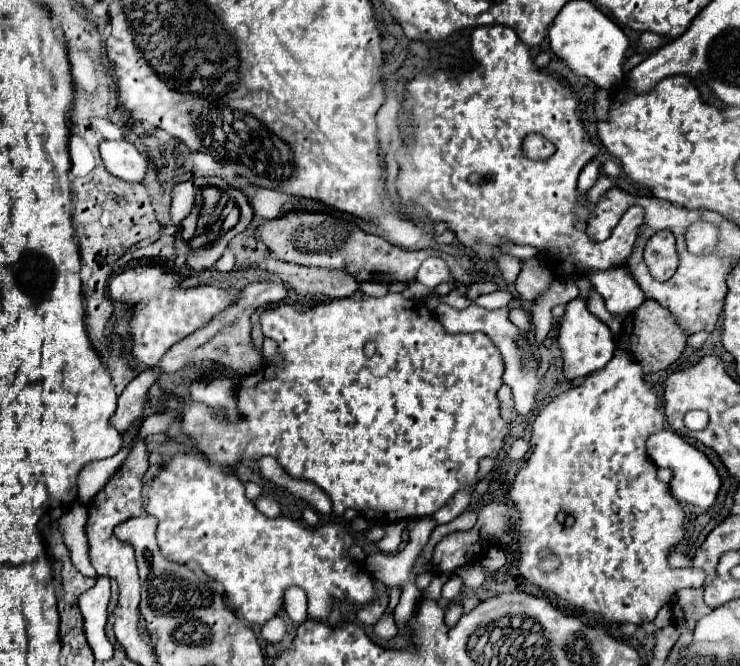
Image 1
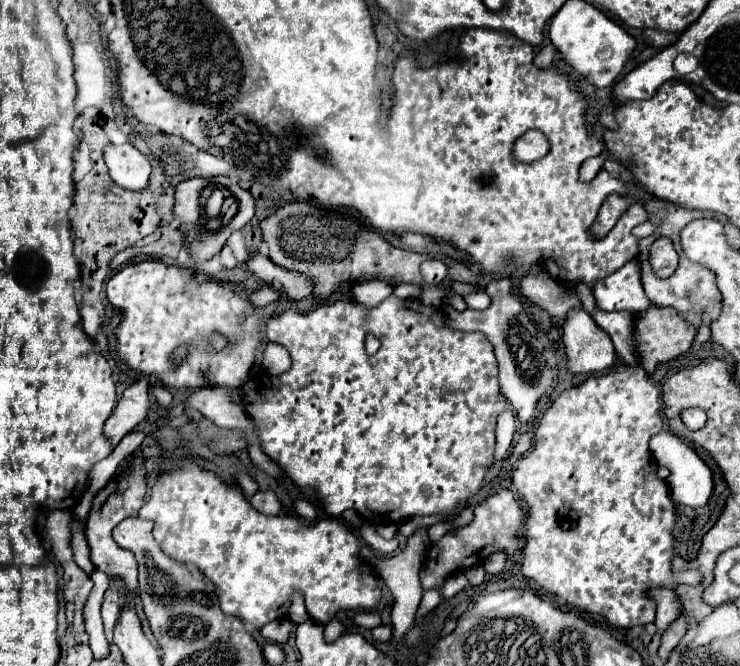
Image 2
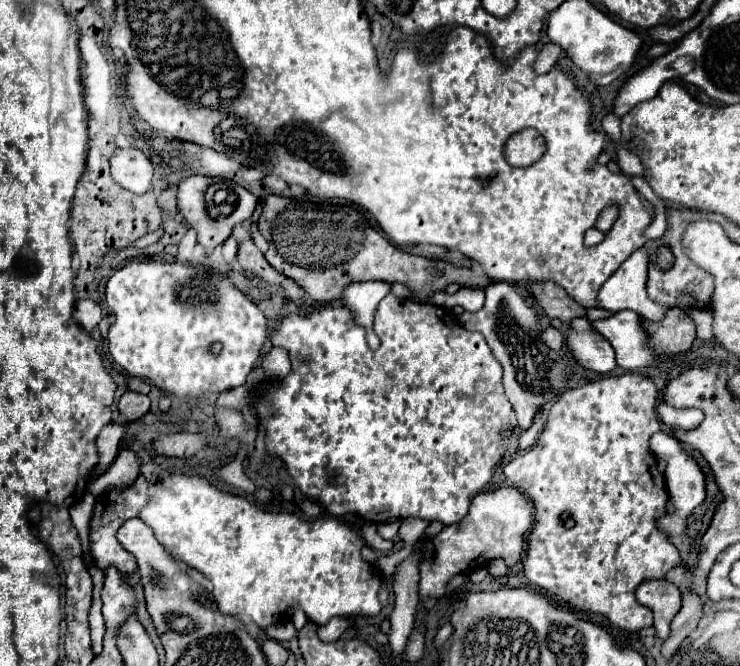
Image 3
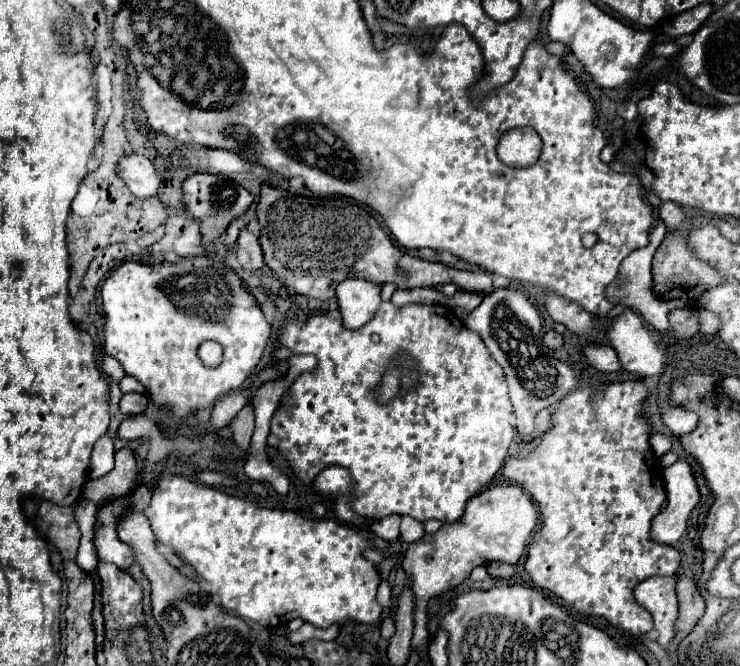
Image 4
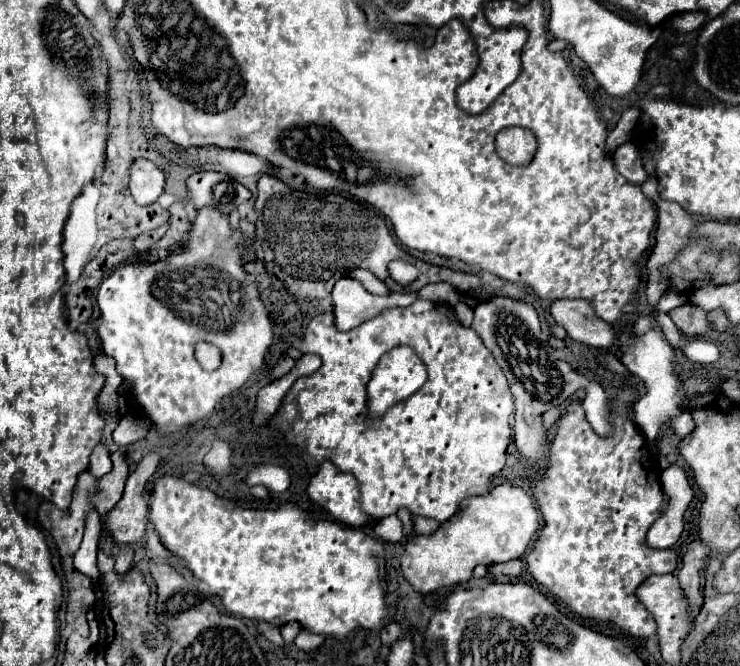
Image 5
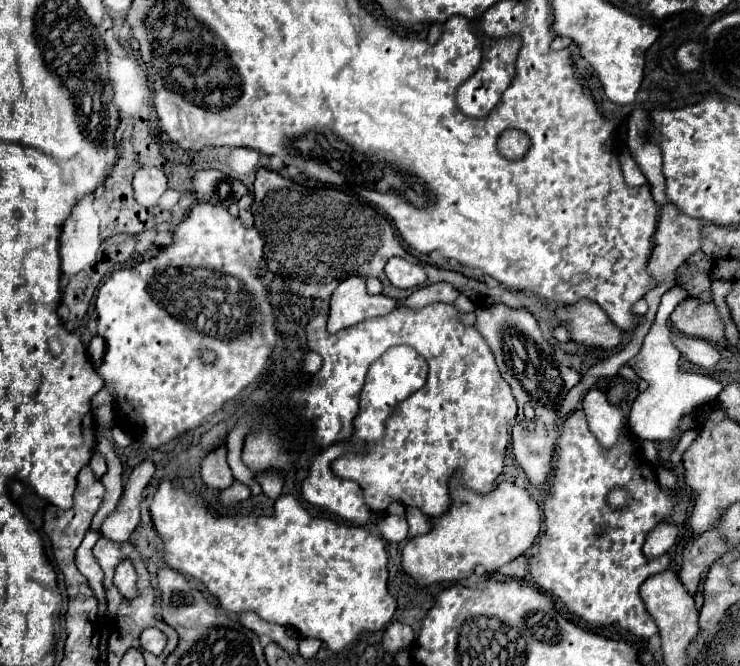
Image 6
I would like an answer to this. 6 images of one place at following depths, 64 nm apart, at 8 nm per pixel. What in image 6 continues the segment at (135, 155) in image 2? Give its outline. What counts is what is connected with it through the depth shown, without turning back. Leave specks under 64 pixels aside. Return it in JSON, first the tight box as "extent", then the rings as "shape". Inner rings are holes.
{"extent":[132,166,168,206],"shape":[[[140,166],[134,172],[132,188],[134,188],[134,198],[138,204],[156,206],[160,196],[168,188],[168,180],[166,180],[162,170],[158,170],[154,166]]]}

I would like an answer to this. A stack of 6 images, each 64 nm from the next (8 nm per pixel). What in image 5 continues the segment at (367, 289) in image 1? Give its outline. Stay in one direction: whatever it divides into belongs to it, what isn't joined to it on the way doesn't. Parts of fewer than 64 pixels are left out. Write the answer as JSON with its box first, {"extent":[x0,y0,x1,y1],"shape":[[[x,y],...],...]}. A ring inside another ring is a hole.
{"extent":[332,278,418,330],"shape":[[[340,278],[332,290],[332,298],[336,328],[352,330],[390,306],[410,306],[412,302],[416,302],[418,292],[394,292],[390,296],[374,296],[362,286],[362,282],[352,278]]]}

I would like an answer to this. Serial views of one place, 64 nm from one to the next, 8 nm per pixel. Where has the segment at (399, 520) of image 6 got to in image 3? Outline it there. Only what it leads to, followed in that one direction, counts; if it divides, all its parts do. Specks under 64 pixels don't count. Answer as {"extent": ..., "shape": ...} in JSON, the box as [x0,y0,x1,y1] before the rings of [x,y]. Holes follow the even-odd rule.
{"extent":[378,520,400,540],"shape":[[[390,520],[390,522],[378,526],[378,534],[386,540],[392,540],[398,534],[398,528],[400,528],[400,520]]]}

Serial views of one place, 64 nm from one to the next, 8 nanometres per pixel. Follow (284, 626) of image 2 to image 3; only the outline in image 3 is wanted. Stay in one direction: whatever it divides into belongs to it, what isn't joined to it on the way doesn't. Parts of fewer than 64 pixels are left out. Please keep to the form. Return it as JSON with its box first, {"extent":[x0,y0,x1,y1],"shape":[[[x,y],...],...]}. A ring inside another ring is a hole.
{"extent":[264,622,296,642],"shape":[[[286,622],[286,624],[272,624],[272,626],[266,626],[264,628],[264,634],[268,638],[274,638],[278,642],[288,642],[292,636],[296,636],[296,628],[292,626],[292,622]]]}

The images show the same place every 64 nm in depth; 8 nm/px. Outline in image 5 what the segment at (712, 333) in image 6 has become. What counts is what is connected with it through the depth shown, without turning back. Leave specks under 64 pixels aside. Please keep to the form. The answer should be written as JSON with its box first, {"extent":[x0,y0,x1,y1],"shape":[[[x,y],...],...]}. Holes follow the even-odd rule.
{"extent":[668,304,710,336],"shape":[[[684,304],[684,306],[678,306],[674,310],[668,312],[668,316],[674,320],[674,324],[678,326],[678,330],[684,334],[684,336],[702,336],[710,330],[710,324],[706,320],[706,312],[696,306],[696,304]]]}

